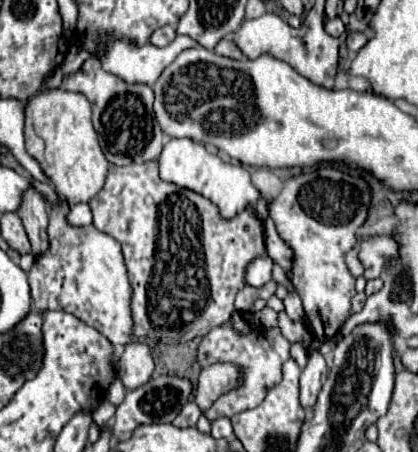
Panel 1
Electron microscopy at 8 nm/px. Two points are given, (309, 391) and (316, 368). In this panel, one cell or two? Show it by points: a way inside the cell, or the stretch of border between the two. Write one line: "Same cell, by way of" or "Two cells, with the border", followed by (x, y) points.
Same cell, by way of (306, 388)

